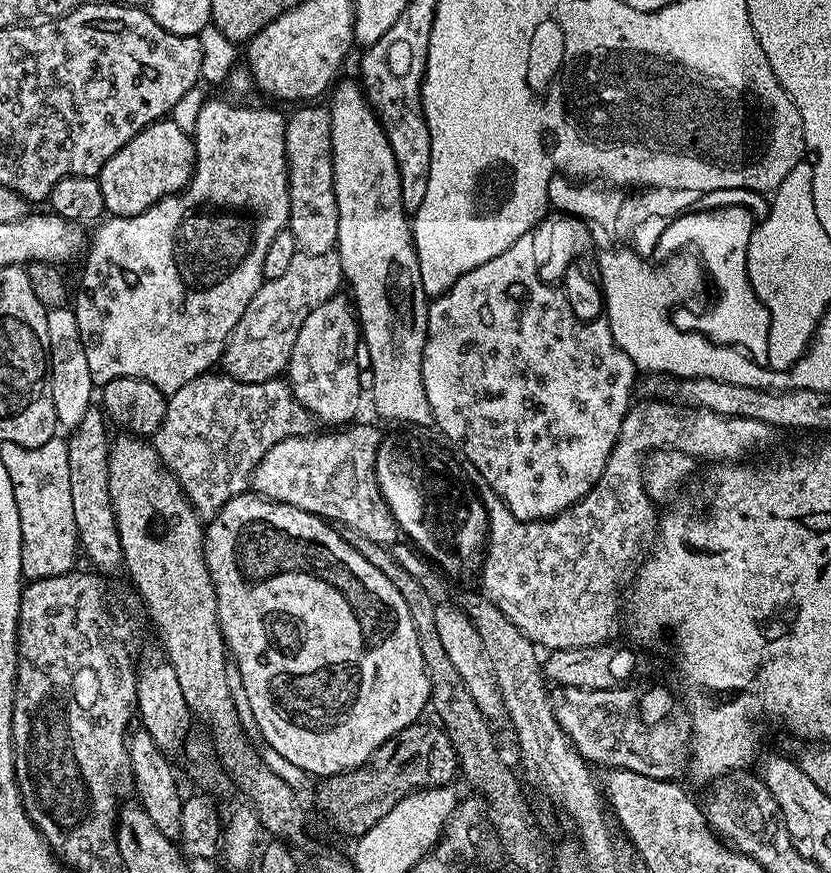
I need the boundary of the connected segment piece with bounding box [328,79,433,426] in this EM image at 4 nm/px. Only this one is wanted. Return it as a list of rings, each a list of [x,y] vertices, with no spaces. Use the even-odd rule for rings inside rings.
[[[341,79],[339,83],[331,89],[330,97],[332,96],[332,104],[328,108],[328,113],[330,114],[330,138],[332,139],[332,169],[334,170],[334,198],[338,202],[338,238],[336,239],[335,253],[339,256],[342,262],[342,270],[344,271],[344,279],[346,281],[347,287],[352,287],[351,299],[354,301],[354,311],[356,313],[356,319],[358,321],[358,327],[362,333],[362,348],[363,351],[368,351],[367,363],[372,369],[372,386],[370,389],[370,395],[372,395],[372,404],[376,407],[376,412],[384,420],[397,420],[397,425],[408,426],[404,424],[429,424],[433,423],[432,411],[430,410],[430,402],[426,398],[426,390],[424,389],[424,383],[422,382],[422,350],[426,346],[426,338],[428,337],[428,306],[430,303],[429,297],[424,294],[424,287],[422,286],[422,274],[418,270],[418,254],[416,253],[416,243],[412,240],[412,226],[410,223],[409,213],[404,211],[402,206],[402,182],[400,181],[400,175],[398,174],[398,162],[394,158],[394,150],[390,150],[390,142],[386,138],[384,133],[384,127],[380,125],[380,120],[376,117],[375,112],[372,111],[372,106],[368,102],[367,96],[364,95],[363,87],[359,83],[351,84],[350,81]]]

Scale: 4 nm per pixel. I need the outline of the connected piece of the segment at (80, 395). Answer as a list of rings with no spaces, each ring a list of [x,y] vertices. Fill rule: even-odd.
[[[71,307],[49,308],[46,331],[50,337],[48,375],[52,382],[56,423],[61,429],[73,430],[79,426],[88,408],[94,404],[94,385],[90,378],[90,366],[86,363],[86,346],[82,346],[82,334],[78,334],[78,318],[75,311]]]

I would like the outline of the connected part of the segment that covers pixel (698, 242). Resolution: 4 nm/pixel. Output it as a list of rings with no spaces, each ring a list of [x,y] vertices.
[[[728,206],[722,208],[702,208],[698,212],[684,212],[673,217],[667,227],[659,234],[658,242],[653,251],[653,257],[660,262],[686,247],[694,248],[709,281],[714,282],[716,295],[720,301],[720,308],[714,308],[704,320],[692,320],[693,309],[680,306],[671,314],[672,324],[680,332],[689,332],[692,324],[696,328],[704,328],[712,332],[708,338],[715,340],[736,340],[744,344],[756,356],[757,360],[764,360],[764,305],[760,303],[749,282],[749,271],[746,270],[749,238],[752,236],[754,217],[747,206]]]

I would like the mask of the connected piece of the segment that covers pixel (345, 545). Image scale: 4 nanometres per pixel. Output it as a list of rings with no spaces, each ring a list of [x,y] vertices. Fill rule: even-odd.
[[[255,494],[235,496],[226,502],[226,506],[222,506],[213,520],[207,521],[204,530],[204,561],[214,582],[224,643],[231,659],[236,660],[238,670],[241,671],[242,686],[250,698],[259,739],[264,739],[286,763],[309,772],[315,778],[349,772],[366,763],[374,750],[378,750],[378,746],[385,744],[394,734],[421,719],[420,711],[427,709],[430,704],[430,682],[426,678],[426,666],[422,666],[422,650],[418,647],[418,634],[414,634],[410,610],[406,610],[406,602],[402,602],[402,594],[394,590],[390,578],[386,578],[378,566],[370,566],[370,562],[366,562],[366,558],[362,558],[362,554],[358,554],[350,542],[342,539],[329,521],[306,510],[266,500]]]

